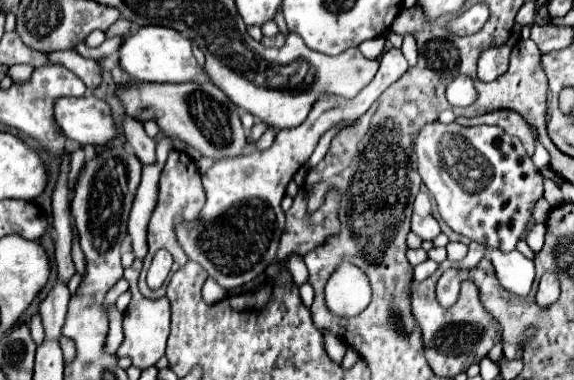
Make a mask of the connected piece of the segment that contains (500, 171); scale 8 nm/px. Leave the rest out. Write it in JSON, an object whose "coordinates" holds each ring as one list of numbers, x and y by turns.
{"coordinates":[[433,121,425,125,415,139,415,155,417,169,437,201,437,209,441,219,457,233,465,235,471,241,501,249,513,251,517,241,523,239,535,201,543,195,543,177,535,169,531,157,525,153,521,141,503,133,499,127,479,125,479,127,461,127,457,123,445,125,441,121]]}

